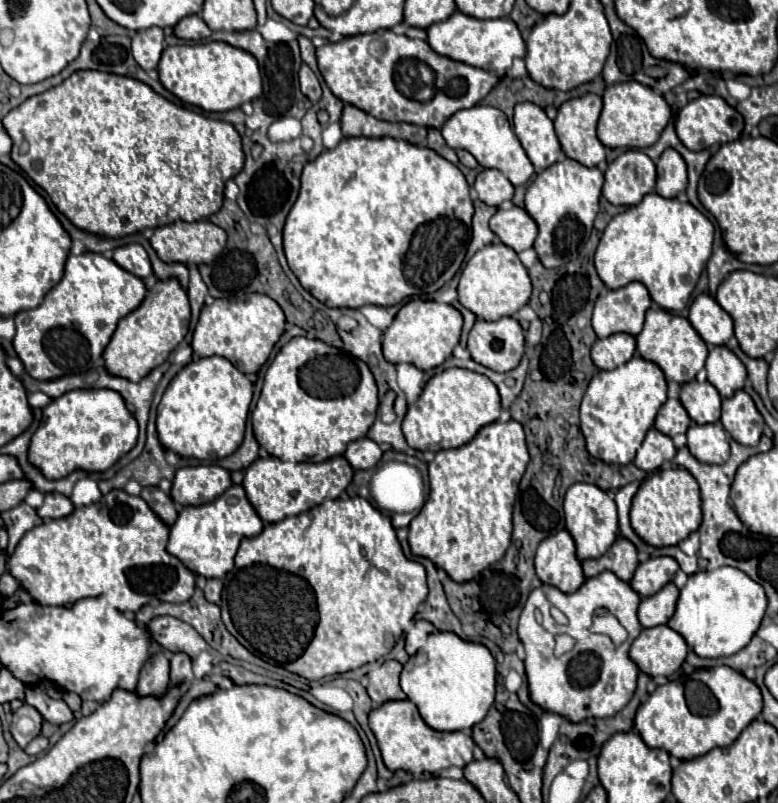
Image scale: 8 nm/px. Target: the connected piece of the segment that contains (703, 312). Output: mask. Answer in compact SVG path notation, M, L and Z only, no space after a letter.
M700 293L692 305L688 321L708 345L726 345L732 331L732 317L718 305L714 295Z

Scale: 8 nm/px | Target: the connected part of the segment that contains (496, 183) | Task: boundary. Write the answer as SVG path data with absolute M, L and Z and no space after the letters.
M484 169L484 171L480 171L476 175L474 189L476 189L480 201L484 201L486 205L496 205L496 207L500 207L502 201L512 199L512 195L514 195L512 183L498 169Z

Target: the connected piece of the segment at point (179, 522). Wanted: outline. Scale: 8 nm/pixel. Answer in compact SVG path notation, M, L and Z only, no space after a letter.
M232 485L214 501L198 507L184 507L170 527L168 553L178 557L194 575L222 579L232 567L242 537L254 537L264 529L262 519L250 505L242 485Z

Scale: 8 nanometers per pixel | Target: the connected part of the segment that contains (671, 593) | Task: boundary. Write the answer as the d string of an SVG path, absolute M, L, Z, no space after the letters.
M670 581L658 593L644 597L638 607L638 619L642 627L666 625L674 613L678 601L678 587Z

